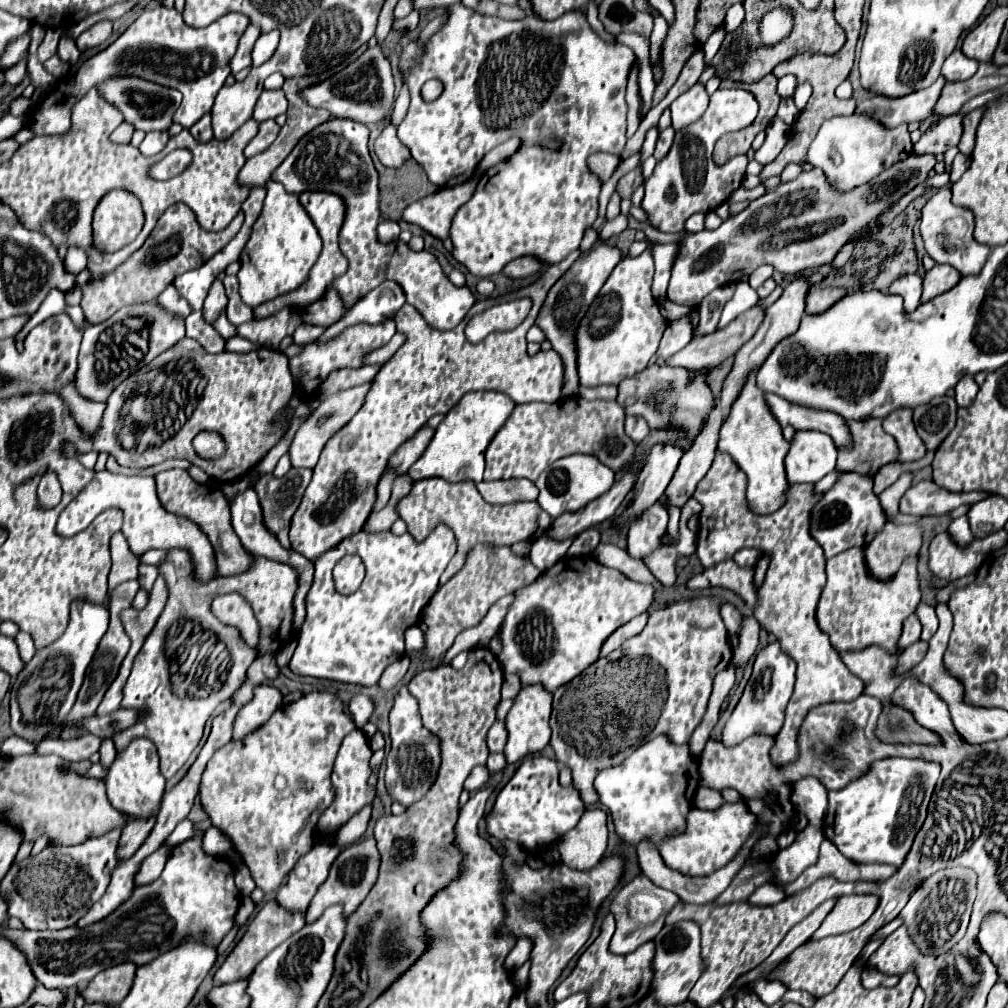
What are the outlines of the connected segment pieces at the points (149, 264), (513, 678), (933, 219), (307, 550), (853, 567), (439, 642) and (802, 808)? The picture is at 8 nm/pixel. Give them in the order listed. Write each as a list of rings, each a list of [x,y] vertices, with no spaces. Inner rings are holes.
[[[173,204],[163,212],[157,226],[145,240],[145,244],[133,252],[121,266],[117,266],[113,272],[95,278],[81,286],[83,298],[81,308],[85,314],[85,320],[89,324],[97,324],[113,316],[119,308],[129,304],[141,304],[155,300],[161,290],[175,280],[175,276],[199,268],[203,262],[207,262],[215,252],[219,252],[237,232],[244,221],[244,214],[239,211],[229,226],[221,232],[207,232],[197,224],[197,218],[193,210],[185,204]]]
[[[508,674],[504,680],[501,697],[503,700],[513,699],[522,687],[519,676],[516,674]]]
[[[941,188],[937,190],[927,204],[923,206],[923,216],[921,216],[921,236],[925,242],[927,254],[939,262],[939,264],[951,264],[957,268],[963,276],[969,274],[979,274],[991,248],[987,244],[979,244],[973,238],[973,212],[969,208],[961,208],[951,204],[951,188]]]
[[[579,250],[571,252],[561,264],[545,268],[541,276],[525,288],[503,294],[499,298],[477,300],[469,310],[467,318],[449,332],[441,332],[427,326],[423,316],[411,304],[405,304],[397,312],[395,316],[397,332],[403,332],[407,336],[407,342],[397,350],[397,354],[389,362],[381,366],[365,398],[363,408],[323,448],[319,462],[313,468],[313,480],[307,486],[301,506],[297,508],[291,520],[289,538],[295,552],[315,562],[315,556],[319,556],[321,552],[335,548],[345,536],[357,534],[373,510],[377,498],[375,488],[383,468],[387,466],[387,458],[401,446],[401,442],[411,438],[415,430],[421,428],[431,416],[449,412],[449,408],[453,408],[467,392],[495,390],[507,394],[515,404],[561,400],[561,390],[565,380],[563,360],[553,350],[529,356],[525,352],[527,350],[525,334],[533,326],[549,288],[567,272],[567,268],[579,258],[579,254],[581,254]],[[515,296],[529,296],[533,300],[533,308],[521,326],[509,332],[489,334],[479,344],[471,344],[465,338],[463,330],[473,314],[499,304],[499,300],[505,302],[515,300]],[[337,480],[353,480],[355,496],[351,500],[351,506],[345,506],[335,518],[325,518],[323,514],[319,514],[319,510],[329,500],[329,492],[333,492],[333,484],[337,484]]]
[[[849,548],[825,562],[827,584],[821,592],[816,620],[819,628],[831,638],[835,650],[863,650],[869,644],[879,644],[893,654],[895,642],[901,636],[901,624],[913,614],[921,600],[917,584],[917,560],[905,558],[899,572],[889,582],[877,582],[869,576],[863,548]]]
[[[477,544],[469,550],[463,568],[439,588],[439,596],[435,594],[429,606],[423,612],[423,632],[425,632],[425,648],[413,658],[437,658],[443,656],[451,646],[459,632],[477,626],[489,608],[503,596],[515,592],[537,580],[539,570],[533,566],[529,556],[517,556],[509,546],[491,546]]]
[[[801,778],[793,786],[791,800],[795,810],[809,818],[809,824],[821,826],[827,810],[827,788],[817,778]]]

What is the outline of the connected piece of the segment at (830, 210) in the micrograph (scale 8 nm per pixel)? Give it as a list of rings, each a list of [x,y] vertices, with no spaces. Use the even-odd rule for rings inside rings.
[[[909,156],[897,164],[893,164],[887,172],[881,172],[871,184],[859,186],[853,192],[837,194],[829,184],[825,182],[825,176],[821,170],[809,170],[801,172],[795,180],[779,184],[765,196],[753,200],[743,212],[735,214],[733,218],[725,220],[717,230],[701,230],[697,234],[687,232],[679,240],[679,252],[675,256],[673,268],[671,268],[671,282],[667,289],[667,299],[675,304],[685,304],[689,308],[695,308],[709,292],[713,292],[717,286],[725,286],[733,282],[733,274],[755,270],[763,264],[771,264],[781,274],[797,274],[807,268],[817,268],[823,264],[831,264],[835,254],[845,246],[849,236],[863,228],[865,224],[873,222],[881,212],[885,212],[893,202],[897,202],[901,196],[905,196],[909,190],[913,190],[917,184],[921,184],[927,174],[935,166],[935,156]]]

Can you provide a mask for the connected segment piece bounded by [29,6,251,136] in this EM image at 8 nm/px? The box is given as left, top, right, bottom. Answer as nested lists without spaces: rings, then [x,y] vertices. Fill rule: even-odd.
[[[157,6],[153,10],[145,10],[109,48],[79,66],[75,84],[59,84],[53,94],[43,98],[43,102],[31,112],[29,128],[35,130],[37,136],[55,136],[69,132],[71,106],[75,100],[81,100],[95,84],[107,78],[131,74],[157,82],[161,86],[177,88],[183,99],[173,116],[173,122],[189,130],[197,120],[211,112],[219,88],[231,74],[229,62],[237,50],[239,38],[249,24],[251,22],[245,14],[229,12],[205,28],[191,28],[183,22],[181,14],[175,8],[167,10],[163,6]]]

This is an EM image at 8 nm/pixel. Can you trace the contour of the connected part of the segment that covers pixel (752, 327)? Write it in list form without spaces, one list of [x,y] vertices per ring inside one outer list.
[[[749,308],[741,316],[737,316],[729,326],[717,330],[713,334],[693,338],[681,352],[671,356],[667,362],[671,366],[681,366],[687,370],[699,370],[707,366],[717,366],[725,358],[733,356],[741,344],[745,344],[753,332],[759,328],[765,316],[763,308]]]

